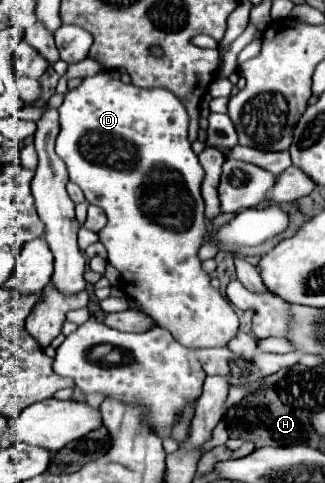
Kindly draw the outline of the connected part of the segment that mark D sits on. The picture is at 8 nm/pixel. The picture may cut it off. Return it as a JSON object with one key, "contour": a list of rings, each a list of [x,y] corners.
{"contour":[[[97,73],[93,77],[85,77],[83,83],[73,89],[67,91],[63,105],[59,107],[59,115],[61,115],[61,133],[57,137],[57,155],[65,161],[67,171],[69,171],[69,179],[73,179],[73,183],[77,183],[81,187],[81,191],[85,193],[85,199],[91,205],[97,205],[105,211],[107,215],[107,225],[99,231],[99,241],[105,245],[107,253],[109,253],[109,263],[121,273],[125,285],[121,287],[127,297],[131,297],[133,301],[137,301],[147,315],[151,315],[155,319],[157,325],[169,329],[173,333],[173,337],[183,343],[184,346],[189,348],[206,348],[206,347],[225,347],[227,341],[237,333],[239,321],[235,315],[233,305],[217,291],[211,287],[209,275],[201,269],[201,261],[197,257],[197,251],[203,243],[203,237],[207,233],[205,227],[205,215],[203,215],[203,199],[199,193],[201,187],[201,179],[203,179],[203,167],[199,165],[197,155],[191,151],[191,143],[187,139],[187,125],[189,125],[189,117],[185,107],[181,105],[181,101],[177,97],[173,97],[173,93],[169,93],[167,89],[139,89],[135,85],[125,85],[119,79],[113,79],[109,73]]]}

